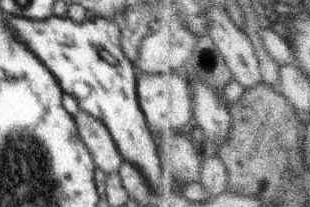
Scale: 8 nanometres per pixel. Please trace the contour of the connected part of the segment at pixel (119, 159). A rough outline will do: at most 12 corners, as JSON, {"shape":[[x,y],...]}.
{"shape":[[80,109],[74,119],[92,159],[107,175],[124,163],[101,119]]}

